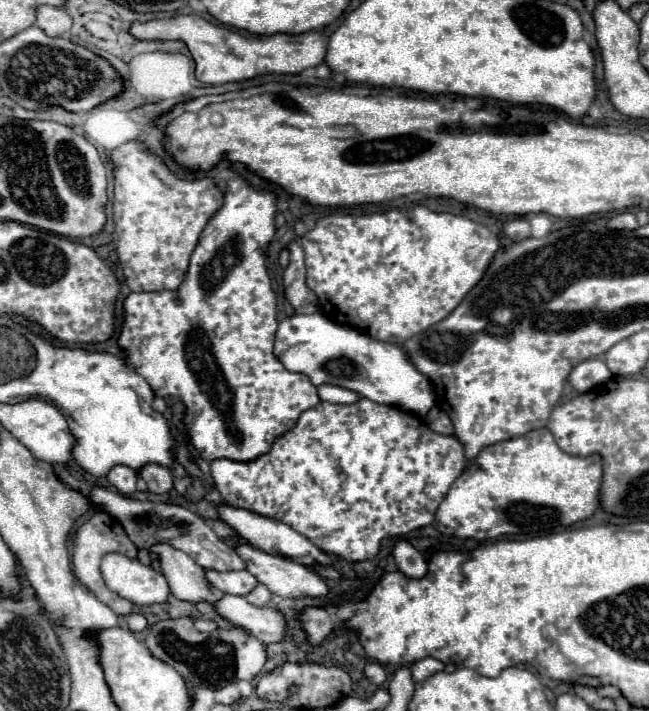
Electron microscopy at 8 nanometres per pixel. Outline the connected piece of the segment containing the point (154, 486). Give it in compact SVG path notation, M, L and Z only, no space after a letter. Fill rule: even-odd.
M147 464L139 470L139 476L147 482L147 488L155 494L167 494L173 488L171 472L161 464Z

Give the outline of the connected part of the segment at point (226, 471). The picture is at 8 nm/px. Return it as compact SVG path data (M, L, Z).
M361 398L359 402L355 404L331 404L331 402L319 402L315 408L309 408L301 414L297 426L283 434L271 448L269 454L261 456L259 460L247 464L241 468L239 462L231 462L231 460L215 460L211 462L211 476L215 480L215 486L219 490L219 494L223 496L223 500L231 506L237 506L237 508L245 508L245 510L251 510L251 512L257 512L261 516L267 516L267 518L273 518L273 520L279 520L287 526L291 526L295 532L303 534L305 538L309 538L317 548L321 548L323 552L327 554L337 554L345 560L351 560L351 562L359 562L359 560L369 560L373 558L377 552L379 552L379 546L381 546L381 540L383 538L393 538L393 536L405 536L407 532L415 530L415 528L423 528L423 526L429 526L433 522L433 516L435 516L435 510L437 506L443 502L445 494L449 492L449 486L453 484L453 480L463 472L463 468L467 466L467 458L465 458L465 452L463 452L463 446L457 438L451 438L451 436L439 436L437 432L431 432L427 428L427 424L423 420L419 420L413 412L401 412L399 408L393 408L393 406L387 406L387 404L377 404L377 402L371 402L367 398Z

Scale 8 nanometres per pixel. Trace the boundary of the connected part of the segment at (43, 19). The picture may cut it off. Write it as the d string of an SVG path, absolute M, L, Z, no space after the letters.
M39 6L37 8L37 22L35 22L35 26L39 26L51 38L59 38L59 36L67 36L69 34L71 18L65 12L65 8Z

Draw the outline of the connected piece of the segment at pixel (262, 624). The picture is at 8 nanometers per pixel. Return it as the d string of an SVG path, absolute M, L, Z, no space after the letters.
M225 594L213 604L215 612L251 636L259 638L261 642L281 642L285 636L285 620L283 614L271 608L259 608L249 604L243 596Z

